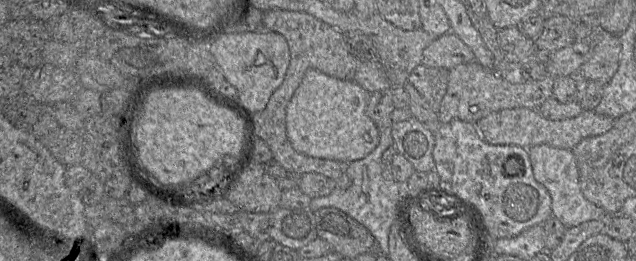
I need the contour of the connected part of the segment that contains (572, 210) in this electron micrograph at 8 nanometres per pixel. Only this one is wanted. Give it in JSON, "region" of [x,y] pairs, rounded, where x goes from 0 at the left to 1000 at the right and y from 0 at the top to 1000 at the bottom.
{"region":[[[858,552],[841,556],[829,571],[841,690],[854,709],[865,743],[868,824],[890,874],[904,870],[921,847],[956,831],[947,797],[925,770],[915,743],[910,655],[899,575]]]}

